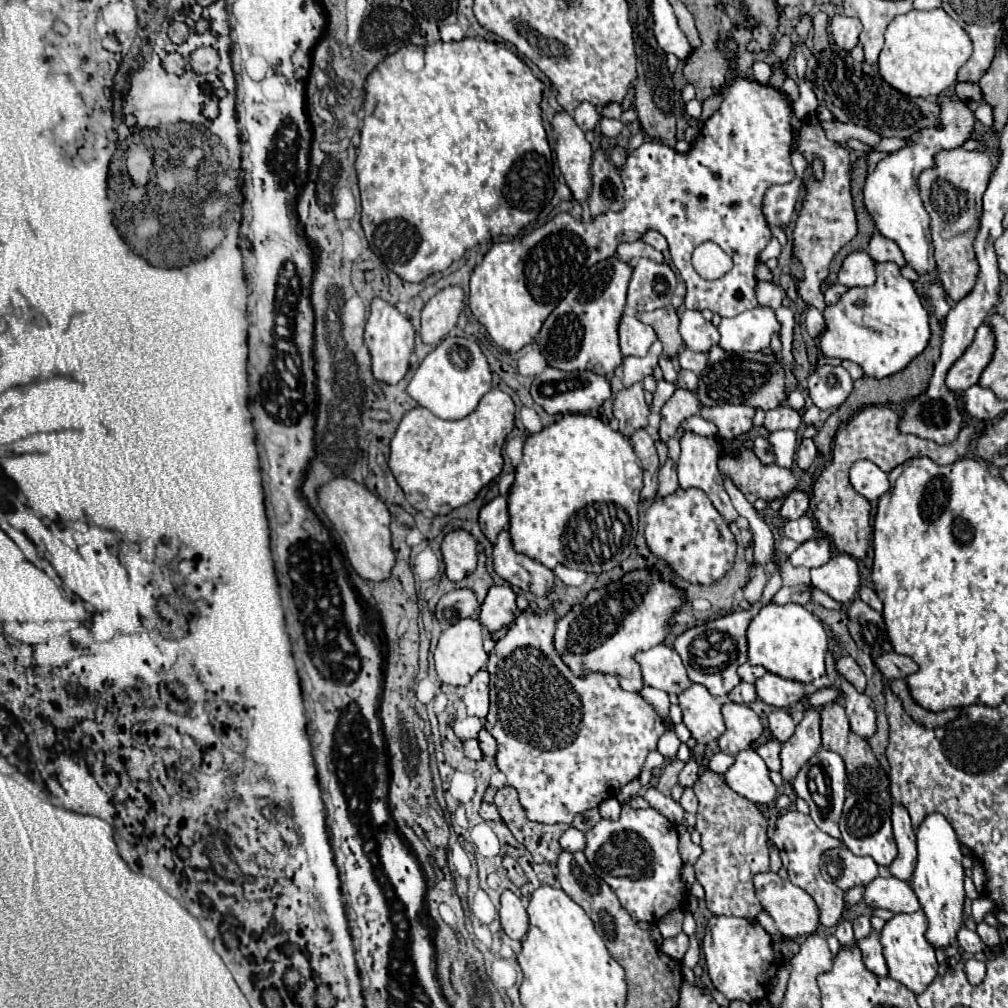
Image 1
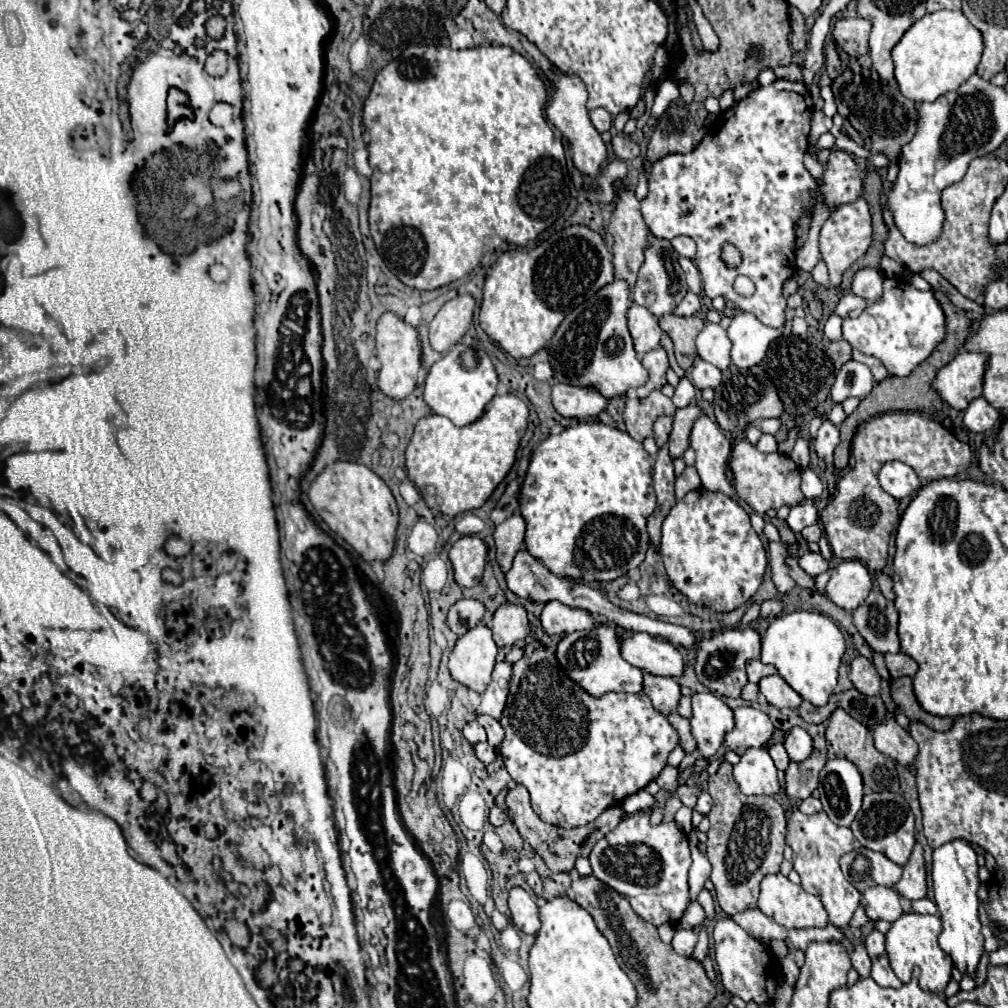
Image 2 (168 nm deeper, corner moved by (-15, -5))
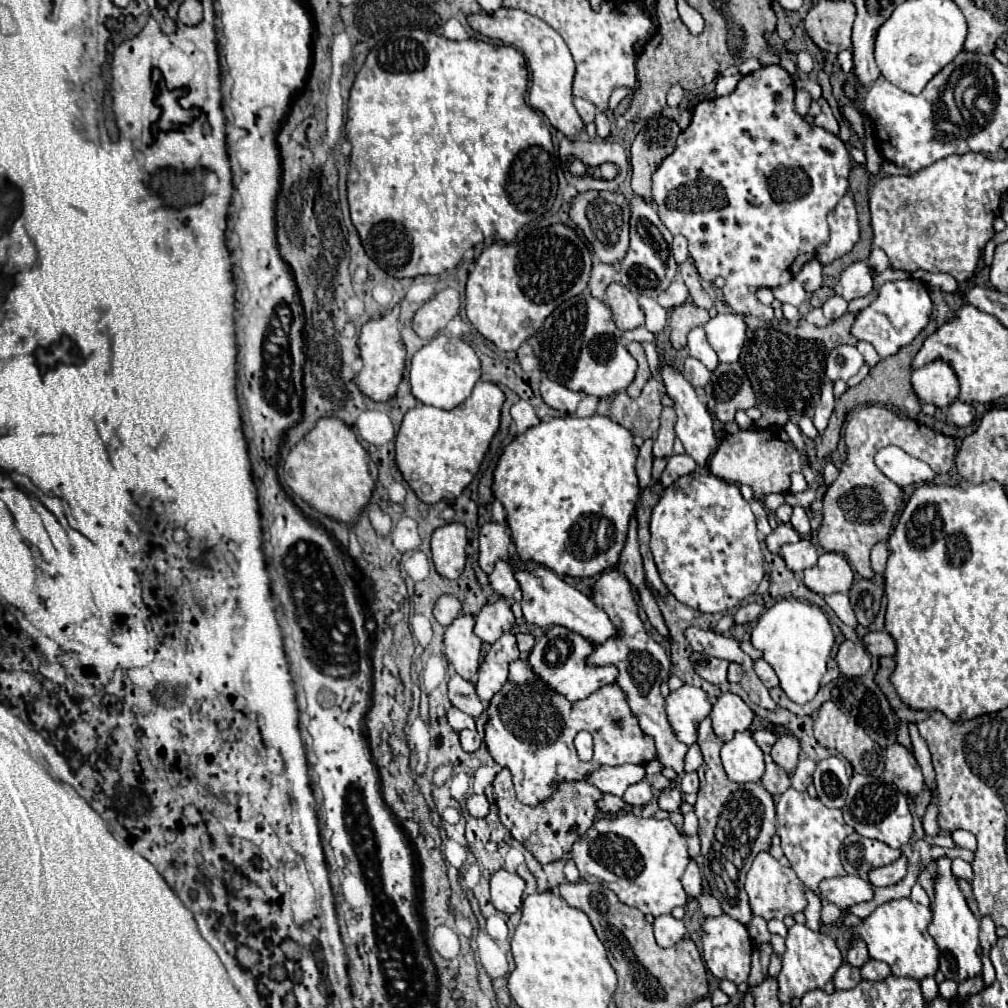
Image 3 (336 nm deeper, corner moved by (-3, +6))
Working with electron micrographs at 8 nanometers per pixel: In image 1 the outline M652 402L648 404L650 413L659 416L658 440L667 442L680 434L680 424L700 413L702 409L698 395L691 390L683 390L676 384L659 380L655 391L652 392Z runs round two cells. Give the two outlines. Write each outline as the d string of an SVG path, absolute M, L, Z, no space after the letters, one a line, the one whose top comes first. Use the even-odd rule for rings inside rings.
M662 379L659 380L655 391L652 392L652 402L648 404L650 413L659 416L661 409L663 409L663 405L665 405L665 402L674 394L676 387L676 384L666 382L666 380Z
M676 387L674 394L665 402L659 413L660 425L657 439L667 444L673 436L680 434L680 424L694 414L700 413L700 409L702 406L695 392Z

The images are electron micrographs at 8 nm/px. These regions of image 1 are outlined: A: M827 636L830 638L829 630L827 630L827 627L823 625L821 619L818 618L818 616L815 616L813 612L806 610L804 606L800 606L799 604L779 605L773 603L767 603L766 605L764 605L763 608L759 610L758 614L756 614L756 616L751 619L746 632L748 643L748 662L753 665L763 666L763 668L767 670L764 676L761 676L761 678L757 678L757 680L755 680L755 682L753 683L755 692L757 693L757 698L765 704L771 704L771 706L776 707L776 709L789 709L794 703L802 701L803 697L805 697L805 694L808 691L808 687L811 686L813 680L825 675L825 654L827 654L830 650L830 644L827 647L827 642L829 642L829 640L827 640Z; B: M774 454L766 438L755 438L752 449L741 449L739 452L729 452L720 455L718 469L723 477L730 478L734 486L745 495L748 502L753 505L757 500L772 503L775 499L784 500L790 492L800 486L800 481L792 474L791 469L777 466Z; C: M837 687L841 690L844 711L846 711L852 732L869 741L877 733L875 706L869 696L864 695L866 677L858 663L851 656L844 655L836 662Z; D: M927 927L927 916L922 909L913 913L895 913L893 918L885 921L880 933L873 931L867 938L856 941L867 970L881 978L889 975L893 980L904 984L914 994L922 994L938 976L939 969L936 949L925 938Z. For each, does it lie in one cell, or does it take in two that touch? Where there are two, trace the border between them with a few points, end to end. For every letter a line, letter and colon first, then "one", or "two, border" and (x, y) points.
A: two, border (767, 671), (776, 673), (786, 679), (799, 681), (808, 686)
B: two, border (752, 448), (752, 451), (763, 462), (773, 463)
C: two, border (838, 675), (843, 677), (859, 692), (863, 693)
D: two, border (879, 933), (878, 939), (888, 974)

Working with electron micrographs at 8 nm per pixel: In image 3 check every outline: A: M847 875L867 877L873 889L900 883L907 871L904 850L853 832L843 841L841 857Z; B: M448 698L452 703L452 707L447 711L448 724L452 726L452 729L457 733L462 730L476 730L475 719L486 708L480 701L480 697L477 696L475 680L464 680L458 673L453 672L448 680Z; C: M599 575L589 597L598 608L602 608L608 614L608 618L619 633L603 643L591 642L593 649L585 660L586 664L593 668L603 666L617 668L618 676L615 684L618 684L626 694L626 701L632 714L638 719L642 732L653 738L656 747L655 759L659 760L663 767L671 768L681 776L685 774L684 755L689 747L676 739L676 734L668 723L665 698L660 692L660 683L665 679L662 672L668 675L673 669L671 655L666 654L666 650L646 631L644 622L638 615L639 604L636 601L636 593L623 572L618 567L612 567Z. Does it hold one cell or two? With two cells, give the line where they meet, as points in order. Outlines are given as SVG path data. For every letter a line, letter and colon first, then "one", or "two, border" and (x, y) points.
A: two, border (904, 854), (890, 863), (874, 867), (867, 876)
B: two, border (452, 705), (468, 713), (474, 719)
C: one

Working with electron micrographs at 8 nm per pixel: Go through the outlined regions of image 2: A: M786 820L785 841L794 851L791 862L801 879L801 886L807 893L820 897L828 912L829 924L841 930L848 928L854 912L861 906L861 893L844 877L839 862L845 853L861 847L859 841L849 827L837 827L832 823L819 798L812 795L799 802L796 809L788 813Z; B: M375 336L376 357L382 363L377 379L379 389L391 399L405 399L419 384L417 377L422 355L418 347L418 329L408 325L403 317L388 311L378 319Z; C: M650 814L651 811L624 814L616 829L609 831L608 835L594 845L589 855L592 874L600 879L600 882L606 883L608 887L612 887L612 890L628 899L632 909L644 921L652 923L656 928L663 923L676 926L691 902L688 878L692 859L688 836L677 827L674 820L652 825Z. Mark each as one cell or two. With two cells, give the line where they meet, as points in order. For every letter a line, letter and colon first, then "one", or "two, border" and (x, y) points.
A: two, border (796, 809), (805, 814), (813, 814), (822, 810)
B: one
C: one

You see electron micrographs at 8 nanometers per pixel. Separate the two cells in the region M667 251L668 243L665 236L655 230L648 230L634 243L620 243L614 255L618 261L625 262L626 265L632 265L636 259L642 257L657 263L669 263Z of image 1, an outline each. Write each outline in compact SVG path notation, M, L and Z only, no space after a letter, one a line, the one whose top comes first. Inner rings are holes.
M648 230L643 234L643 237L640 240L643 240L646 244L653 246L653 248L656 248L661 253L667 254L668 243L663 234L660 234L655 230Z
M640 239L634 243L620 243L614 255L618 258L618 261L625 262L626 265L632 265L636 259L642 257L649 258L649 260L654 260L657 263L669 263L667 254L661 253Z

